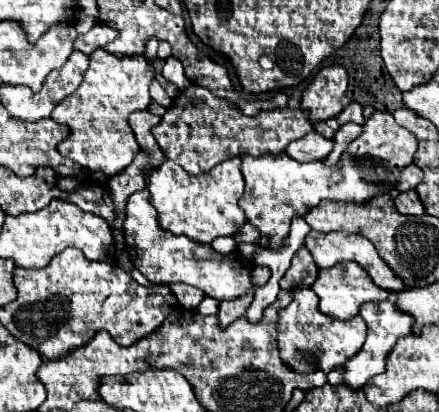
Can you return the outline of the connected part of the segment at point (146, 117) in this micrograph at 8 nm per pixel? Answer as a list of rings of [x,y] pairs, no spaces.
[[[144,109],[144,111],[132,113],[128,121],[130,121],[130,127],[134,129],[134,135],[136,135],[140,149],[146,149],[146,153],[150,153],[154,157],[154,167],[158,167],[166,159],[162,149],[158,149],[158,143],[154,141],[154,135],[152,135],[152,127],[158,125],[160,117],[150,113],[148,109]]]

